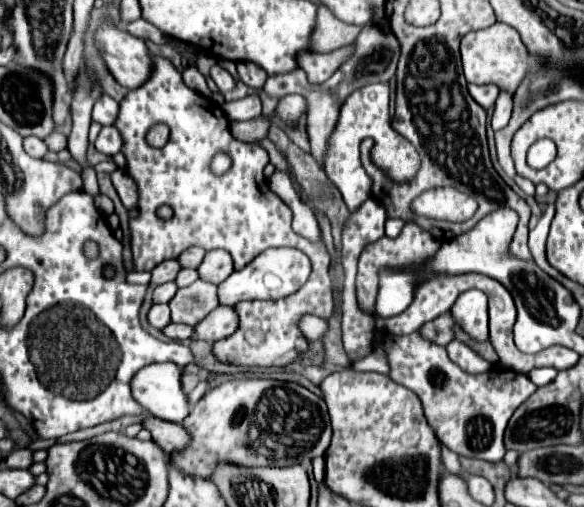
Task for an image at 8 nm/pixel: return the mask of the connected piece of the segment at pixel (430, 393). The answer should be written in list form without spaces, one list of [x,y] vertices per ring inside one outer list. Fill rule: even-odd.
[[[385,333],[383,345],[391,365],[389,377],[411,389],[421,399],[425,417],[441,443],[457,455],[493,463],[503,459],[503,431],[507,421],[513,411],[537,389],[527,375],[503,367],[501,371],[499,367],[493,367],[487,373],[469,375],[447,357],[445,347],[425,341],[419,333],[405,337]]]

